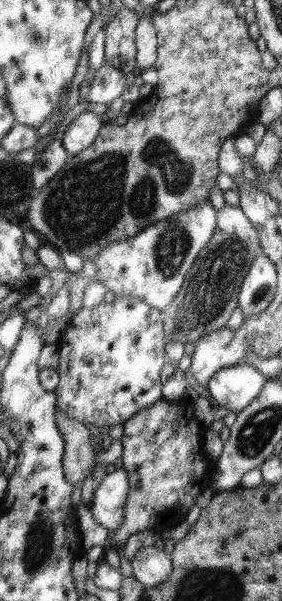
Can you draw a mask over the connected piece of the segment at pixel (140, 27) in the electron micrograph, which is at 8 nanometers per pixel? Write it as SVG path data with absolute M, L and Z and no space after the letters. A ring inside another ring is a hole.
M150 17L139 18L136 25L135 44L137 47L136 67L143 72L158 60L157 33Z

